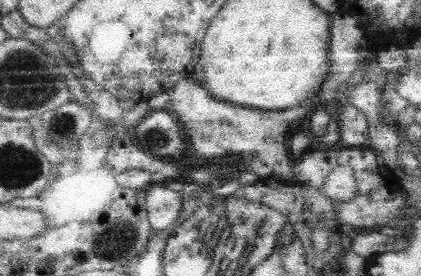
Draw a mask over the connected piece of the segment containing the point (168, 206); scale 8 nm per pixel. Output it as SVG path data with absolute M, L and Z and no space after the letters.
M155 178L149 185L146 205L154 233L161 240L176 236L178 216L183 206L181 193L162 186L160 178Z

